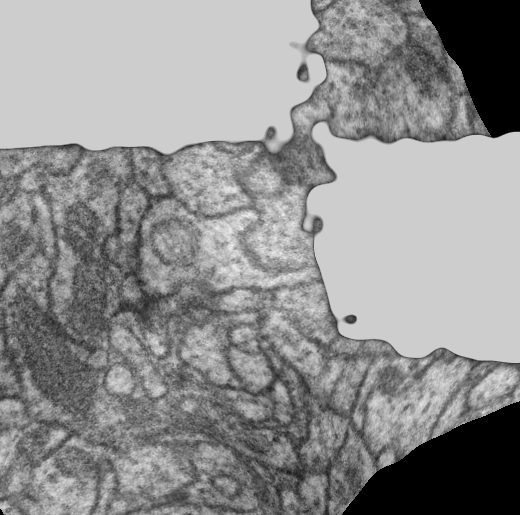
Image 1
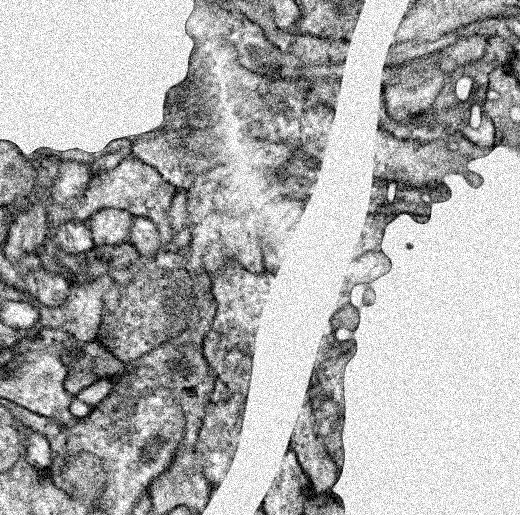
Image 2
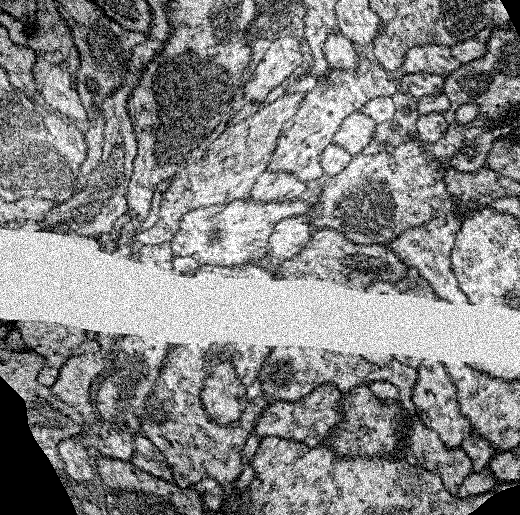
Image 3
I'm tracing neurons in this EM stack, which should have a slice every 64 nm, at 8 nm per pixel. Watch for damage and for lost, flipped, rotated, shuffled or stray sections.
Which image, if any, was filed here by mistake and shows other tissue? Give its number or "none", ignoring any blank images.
none

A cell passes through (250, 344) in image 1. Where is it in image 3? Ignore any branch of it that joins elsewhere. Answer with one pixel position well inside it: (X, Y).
(336, 162)

